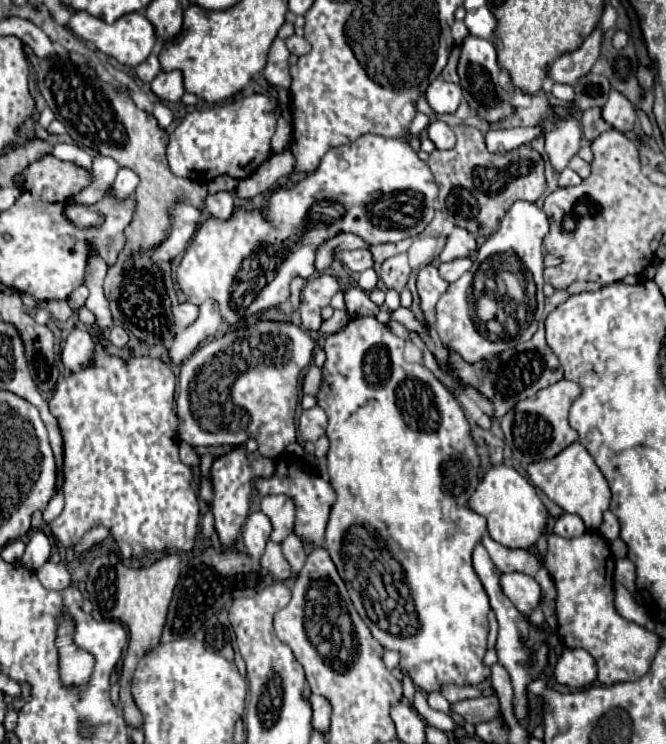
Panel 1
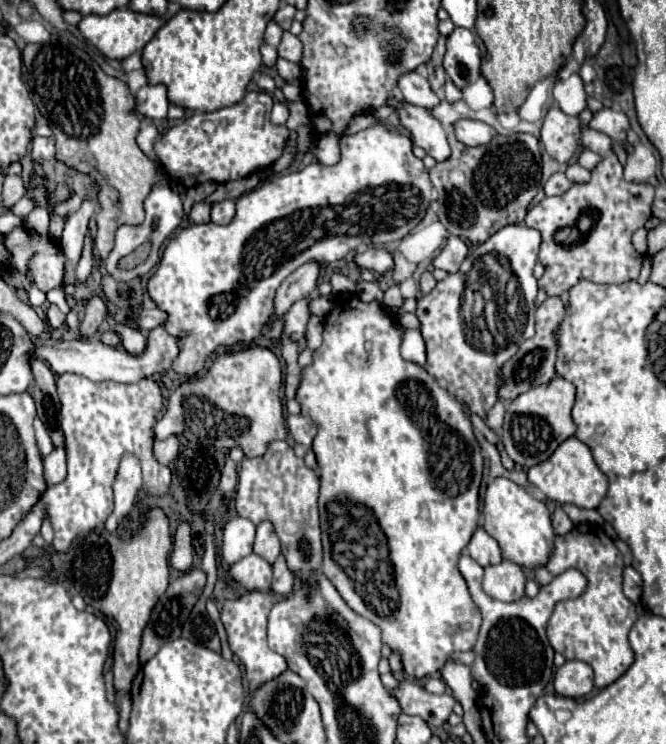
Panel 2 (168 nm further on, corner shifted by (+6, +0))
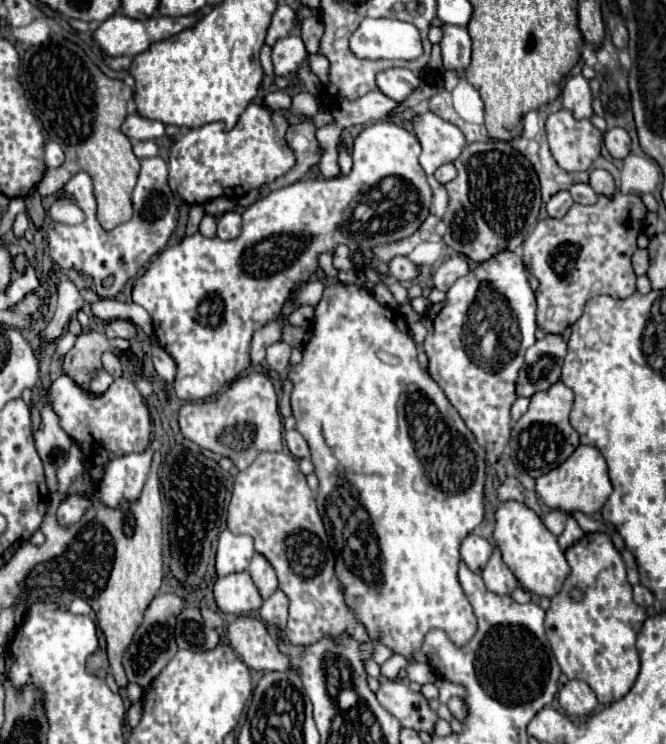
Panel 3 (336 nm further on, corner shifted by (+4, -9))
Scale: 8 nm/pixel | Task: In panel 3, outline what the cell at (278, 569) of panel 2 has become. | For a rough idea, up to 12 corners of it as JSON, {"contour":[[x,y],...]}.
{"contour":[[277,589],[263,605],[261,619],[275,631],[287,625],[287,595]]}

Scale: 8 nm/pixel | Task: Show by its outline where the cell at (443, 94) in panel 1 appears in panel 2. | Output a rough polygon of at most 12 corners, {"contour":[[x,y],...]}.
{"contour":[[413,70],[397,80],[409,104],[431,110],[439,96],[427,78]]}

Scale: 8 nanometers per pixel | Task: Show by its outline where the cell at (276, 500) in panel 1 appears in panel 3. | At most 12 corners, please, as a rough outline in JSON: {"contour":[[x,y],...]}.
{"contour":[[255,553],[249,573],[263,599],[277,589],[275,569]]}

